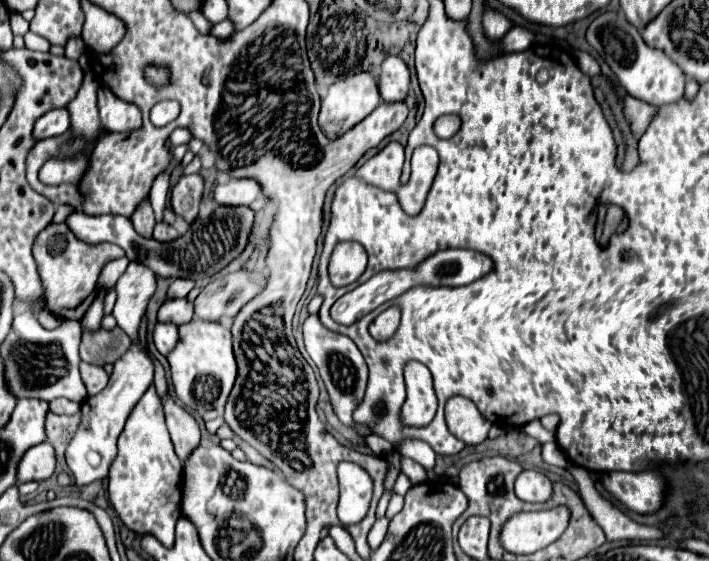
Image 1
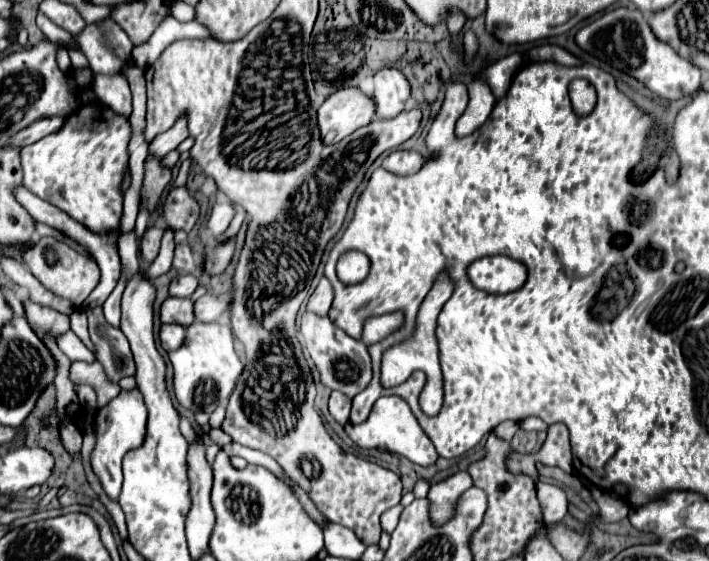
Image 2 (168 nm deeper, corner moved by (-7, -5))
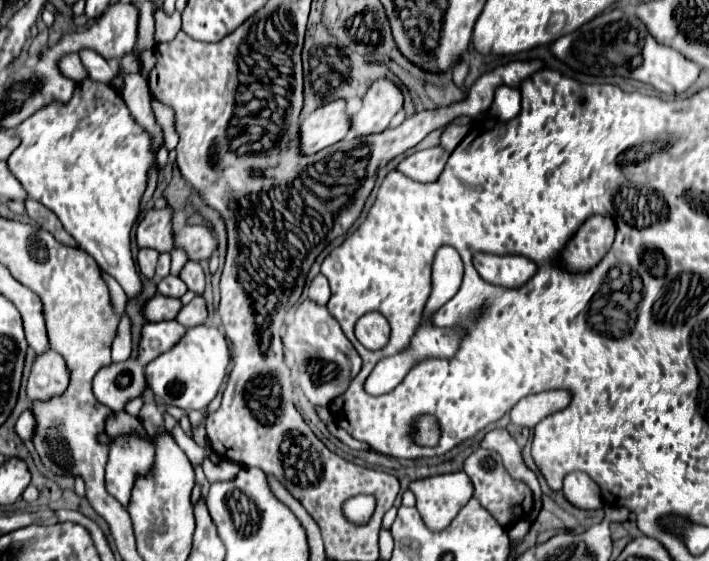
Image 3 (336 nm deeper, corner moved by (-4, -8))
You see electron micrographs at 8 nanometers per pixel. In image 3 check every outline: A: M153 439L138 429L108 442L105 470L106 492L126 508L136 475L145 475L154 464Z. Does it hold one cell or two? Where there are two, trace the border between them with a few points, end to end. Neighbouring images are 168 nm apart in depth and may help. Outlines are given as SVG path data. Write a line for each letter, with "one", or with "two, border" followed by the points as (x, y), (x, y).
A: one

